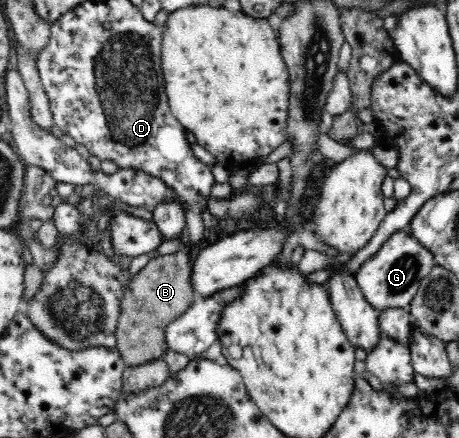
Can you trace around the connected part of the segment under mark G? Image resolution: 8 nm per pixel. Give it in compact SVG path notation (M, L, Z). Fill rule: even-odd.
M408 226L393 233L390 239L383 243L382 249L374 257L369 257L369 260L357 269L354 276L366 300L379 311L388 309L387 307L409 306L421 280L429 275L435 264L431 252L413 239Z

